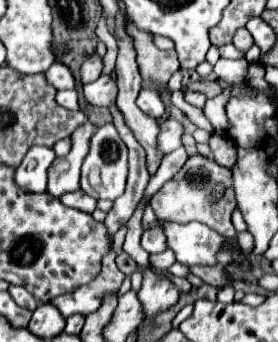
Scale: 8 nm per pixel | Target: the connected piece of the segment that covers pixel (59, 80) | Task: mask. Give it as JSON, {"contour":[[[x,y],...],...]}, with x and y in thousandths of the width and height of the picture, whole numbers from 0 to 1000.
{"contour":[[[191,184],[169,213],[162,213],[176,249],[191,249],[198,260],[270,260],[270,231],[255,219],[255,208],[227,190],[227,184]]]}

